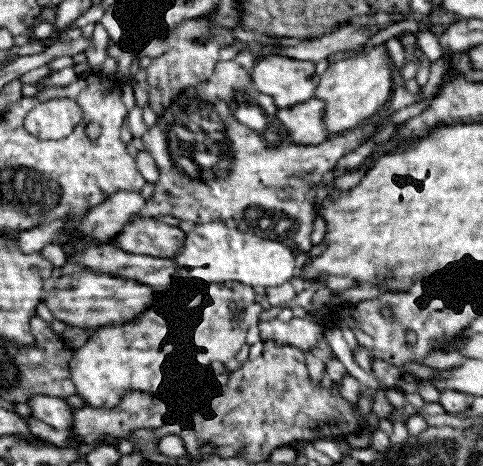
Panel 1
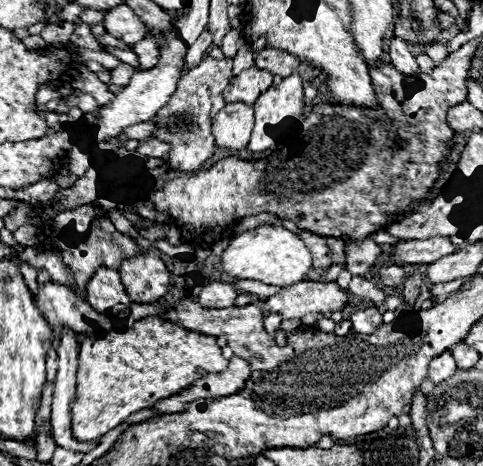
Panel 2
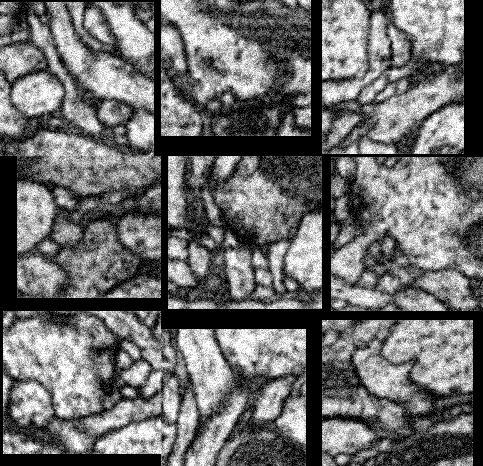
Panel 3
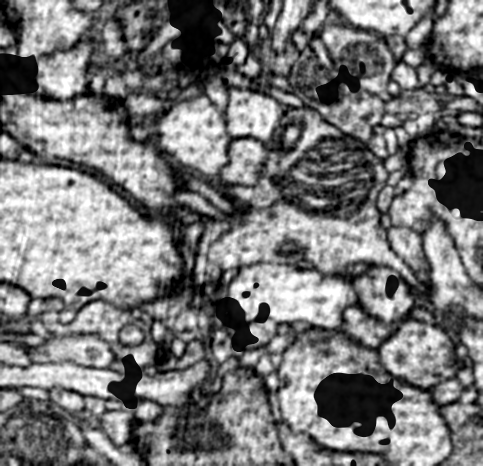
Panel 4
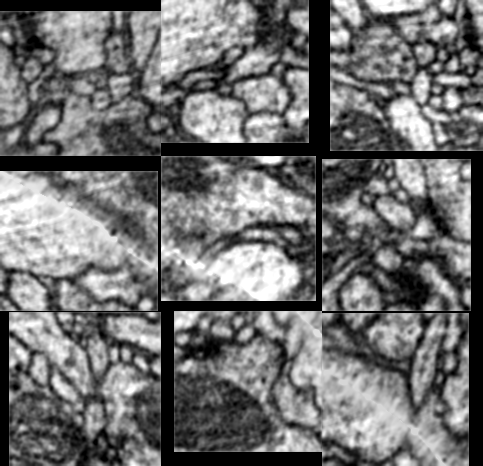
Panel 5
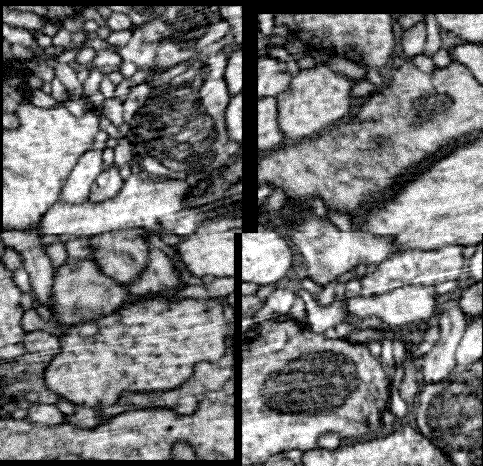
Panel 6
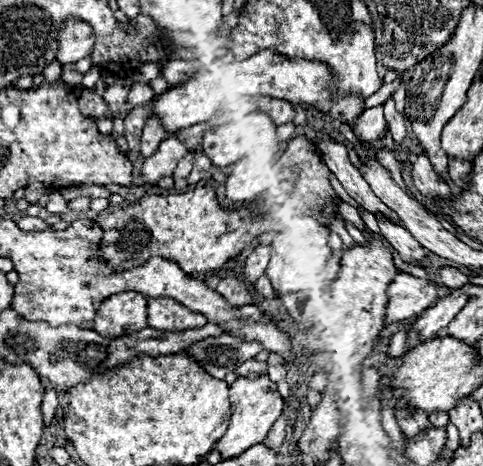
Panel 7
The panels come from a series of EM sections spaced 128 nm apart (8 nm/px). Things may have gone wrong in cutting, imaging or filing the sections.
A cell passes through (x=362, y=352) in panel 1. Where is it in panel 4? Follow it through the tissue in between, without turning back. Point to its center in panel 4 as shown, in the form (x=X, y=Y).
(x=194, y=353)

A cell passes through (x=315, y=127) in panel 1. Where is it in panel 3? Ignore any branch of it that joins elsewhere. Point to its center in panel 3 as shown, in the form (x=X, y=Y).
(x=38, y=93)

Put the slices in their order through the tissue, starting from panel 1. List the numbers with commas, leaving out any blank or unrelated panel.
1, 4, 6, 5, 2, 3, 7

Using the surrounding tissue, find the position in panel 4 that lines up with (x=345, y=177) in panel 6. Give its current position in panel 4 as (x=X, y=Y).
(x=175, y=216)

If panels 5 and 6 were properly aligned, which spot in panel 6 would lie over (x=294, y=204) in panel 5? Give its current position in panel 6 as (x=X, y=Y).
(x=209, y=187)

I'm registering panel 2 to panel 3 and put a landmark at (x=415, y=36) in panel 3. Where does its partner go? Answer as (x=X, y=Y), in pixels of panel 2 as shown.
(x=30, y=420)

